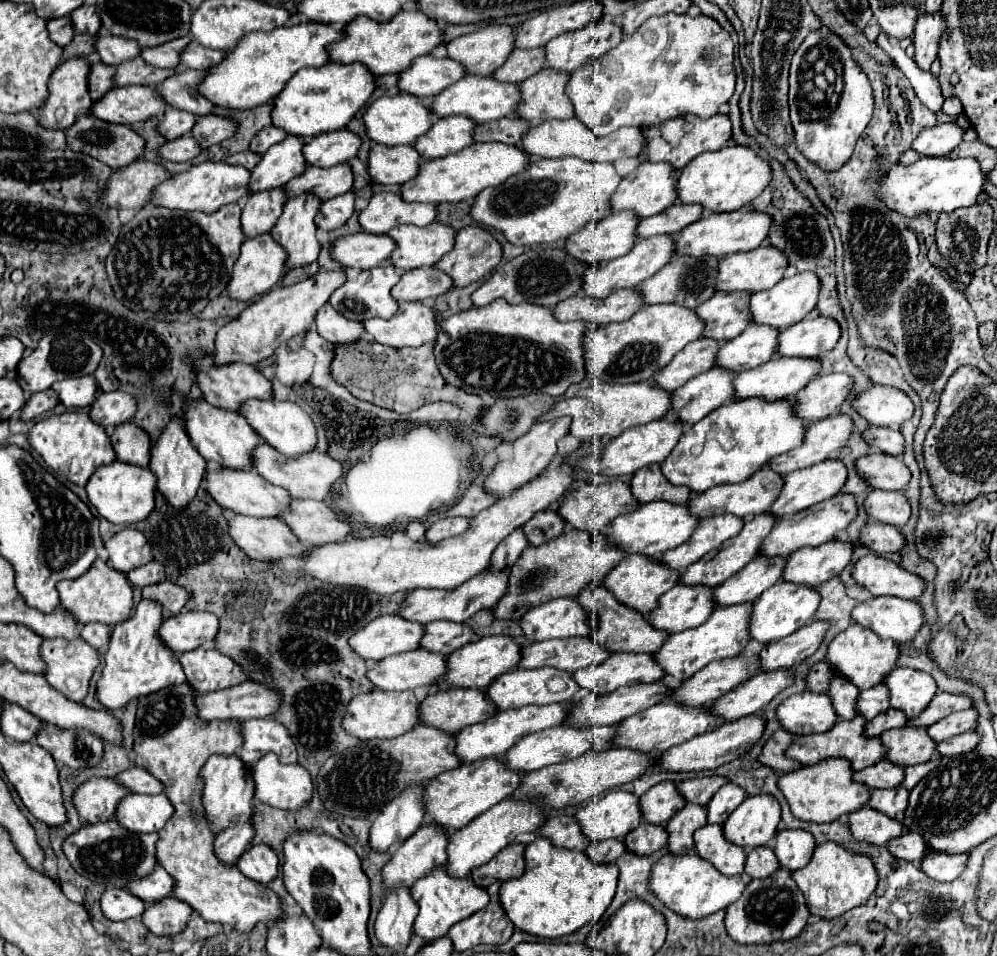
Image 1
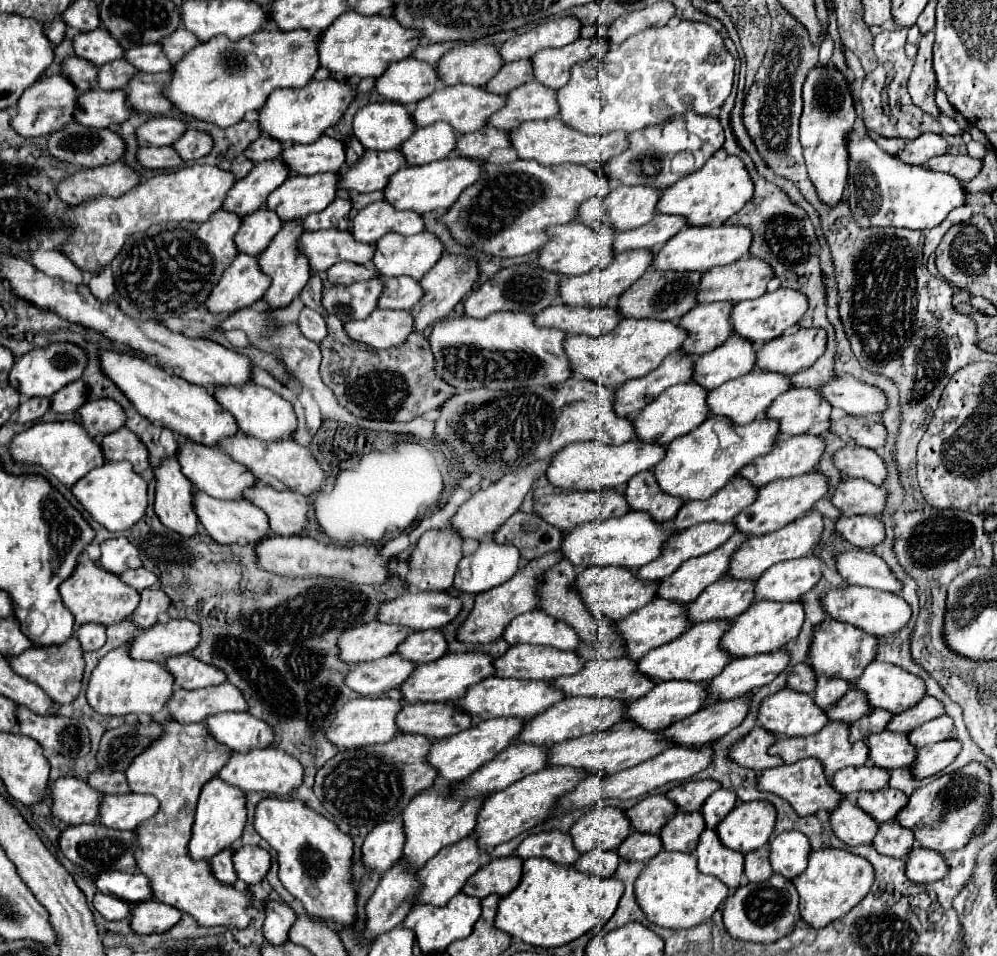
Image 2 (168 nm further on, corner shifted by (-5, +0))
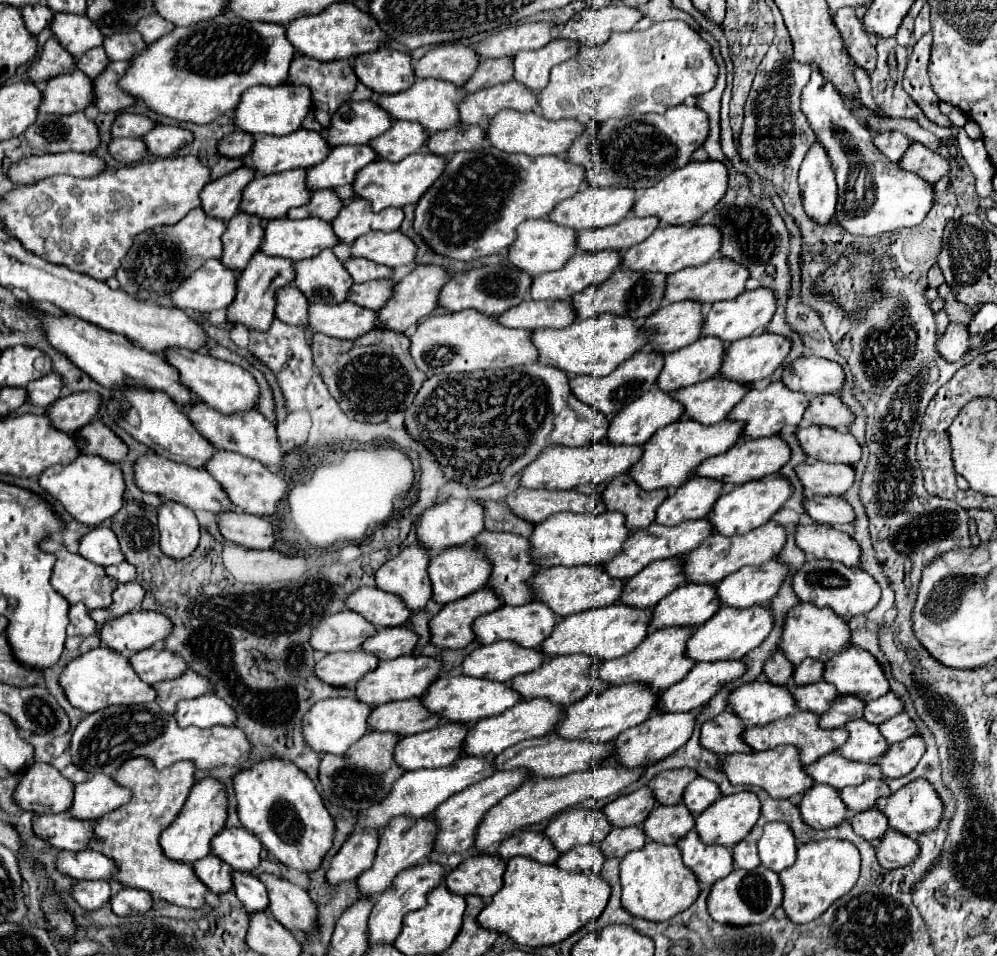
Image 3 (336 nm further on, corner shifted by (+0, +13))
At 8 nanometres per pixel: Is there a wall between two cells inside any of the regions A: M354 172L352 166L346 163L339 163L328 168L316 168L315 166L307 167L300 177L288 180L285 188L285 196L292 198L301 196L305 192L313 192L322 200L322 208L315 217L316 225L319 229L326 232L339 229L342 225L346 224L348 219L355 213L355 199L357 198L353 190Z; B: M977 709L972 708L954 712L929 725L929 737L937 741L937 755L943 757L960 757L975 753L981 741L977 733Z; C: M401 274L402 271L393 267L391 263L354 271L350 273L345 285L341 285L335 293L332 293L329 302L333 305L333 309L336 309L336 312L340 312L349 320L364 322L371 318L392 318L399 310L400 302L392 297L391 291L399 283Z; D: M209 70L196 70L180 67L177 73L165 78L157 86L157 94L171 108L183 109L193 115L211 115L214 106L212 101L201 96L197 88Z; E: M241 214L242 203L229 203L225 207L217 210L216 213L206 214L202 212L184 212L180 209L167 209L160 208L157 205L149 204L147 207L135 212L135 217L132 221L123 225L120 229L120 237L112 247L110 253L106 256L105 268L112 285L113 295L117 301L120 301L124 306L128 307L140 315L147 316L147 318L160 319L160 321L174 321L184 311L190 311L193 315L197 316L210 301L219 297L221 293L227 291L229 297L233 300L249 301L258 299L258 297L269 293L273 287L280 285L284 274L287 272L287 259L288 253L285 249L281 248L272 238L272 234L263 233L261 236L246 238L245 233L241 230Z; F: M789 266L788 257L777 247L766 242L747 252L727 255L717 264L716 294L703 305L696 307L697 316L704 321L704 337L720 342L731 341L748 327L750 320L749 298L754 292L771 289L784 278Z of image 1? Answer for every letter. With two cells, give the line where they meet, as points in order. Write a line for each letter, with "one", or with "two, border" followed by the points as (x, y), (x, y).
A: two, border (352, 190), (327, 198), (322, 202)
B: two, border (974, 731), (967, 730), (960, 734), (949, 736), (937, 743)
C: one
D: one
E: two, border (247, 238), (240, 245), (226, 290)
F: two, border (717, 292), (746, 291), (751, 293)

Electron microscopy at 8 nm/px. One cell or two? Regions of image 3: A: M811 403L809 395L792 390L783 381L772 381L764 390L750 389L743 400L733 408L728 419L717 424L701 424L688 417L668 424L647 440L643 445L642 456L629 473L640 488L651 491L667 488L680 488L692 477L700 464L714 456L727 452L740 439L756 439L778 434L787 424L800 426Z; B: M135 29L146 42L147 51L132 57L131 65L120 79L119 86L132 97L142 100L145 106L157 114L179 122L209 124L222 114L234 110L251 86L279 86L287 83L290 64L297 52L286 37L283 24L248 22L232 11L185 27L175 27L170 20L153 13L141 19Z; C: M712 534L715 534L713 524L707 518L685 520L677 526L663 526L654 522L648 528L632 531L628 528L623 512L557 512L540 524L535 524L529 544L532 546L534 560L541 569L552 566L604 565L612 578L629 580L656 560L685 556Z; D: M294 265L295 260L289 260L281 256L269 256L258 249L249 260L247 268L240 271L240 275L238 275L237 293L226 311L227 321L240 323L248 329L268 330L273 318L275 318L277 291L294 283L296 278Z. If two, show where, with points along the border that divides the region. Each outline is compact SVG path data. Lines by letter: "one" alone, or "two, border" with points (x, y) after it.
A: two, border (728, 419), (741, 420), (744, 423), (742, 435), (744, 437)
B: two, border (174, 26), (165, 35), (147, 45)
C: two, border (633, 531), (623, 544), (619, 554), (602, 564)
D: one

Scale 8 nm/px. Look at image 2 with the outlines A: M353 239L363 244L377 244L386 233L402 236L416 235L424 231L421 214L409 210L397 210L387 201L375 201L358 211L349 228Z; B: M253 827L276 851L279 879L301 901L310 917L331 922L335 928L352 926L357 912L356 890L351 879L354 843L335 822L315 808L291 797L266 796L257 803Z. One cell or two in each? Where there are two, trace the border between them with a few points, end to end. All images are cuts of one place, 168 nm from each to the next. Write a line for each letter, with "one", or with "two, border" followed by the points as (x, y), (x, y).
A: one
B: one

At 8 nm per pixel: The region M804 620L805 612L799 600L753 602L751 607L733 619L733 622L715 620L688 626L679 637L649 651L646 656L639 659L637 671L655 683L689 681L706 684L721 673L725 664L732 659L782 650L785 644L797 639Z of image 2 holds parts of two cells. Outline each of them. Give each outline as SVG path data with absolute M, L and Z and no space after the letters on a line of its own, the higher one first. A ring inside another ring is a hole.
M764 600L753 602L749 609L733 619L729 629L721 637L719 645L732 659L762 655L762 653L776 653L782 650L785 644L797 639L804 620L805 612L799 600L791 602Z
M715 620L690 625L679 637L649 651L646 656L639 659L637 661L637 671L641 675L649 677L655 683L661 681L709 683L718 673L721 673L725 664L732 660L732 657L723 651L719 645L721 637L730 626L731 622L727 620Z

